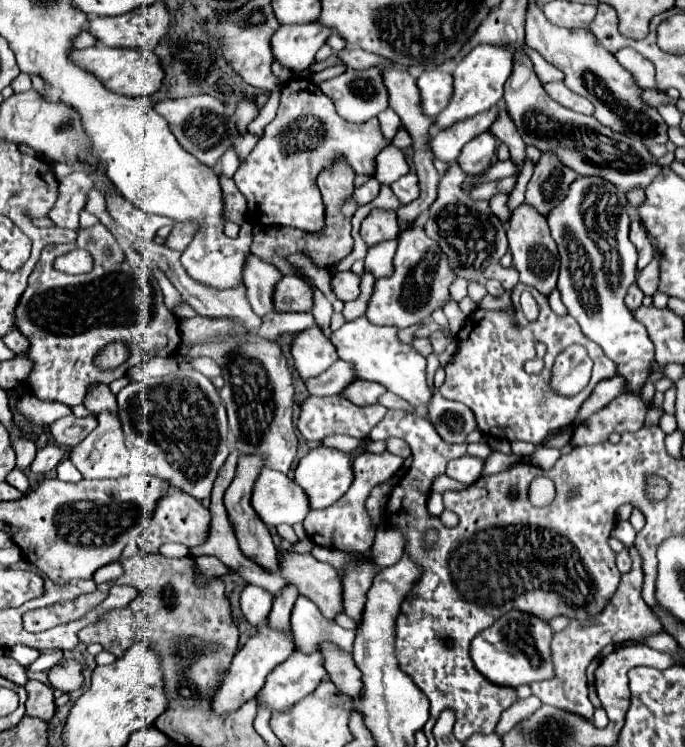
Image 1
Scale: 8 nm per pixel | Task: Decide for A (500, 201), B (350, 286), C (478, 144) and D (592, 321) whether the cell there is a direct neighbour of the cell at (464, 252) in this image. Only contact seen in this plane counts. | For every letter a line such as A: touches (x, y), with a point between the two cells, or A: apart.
A: touches (494, 213)
B: apart
C: touches (462, 169)
D: apart

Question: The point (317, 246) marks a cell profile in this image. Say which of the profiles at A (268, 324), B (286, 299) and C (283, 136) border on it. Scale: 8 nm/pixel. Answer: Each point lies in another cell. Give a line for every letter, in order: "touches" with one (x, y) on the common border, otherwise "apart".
A: touches (313, 318)
B: touches (306, 283)
C: touches (321, 198)

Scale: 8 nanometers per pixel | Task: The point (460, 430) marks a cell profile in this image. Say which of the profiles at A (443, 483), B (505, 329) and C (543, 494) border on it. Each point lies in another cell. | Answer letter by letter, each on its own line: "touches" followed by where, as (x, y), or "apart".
A: apart
B: touches (460, 403)
C: apart

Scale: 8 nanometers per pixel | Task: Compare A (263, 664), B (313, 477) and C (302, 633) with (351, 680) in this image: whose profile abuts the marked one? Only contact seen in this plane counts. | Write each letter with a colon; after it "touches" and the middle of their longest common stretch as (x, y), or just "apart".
A: apart
B: apart
C: touches (335, 646)

